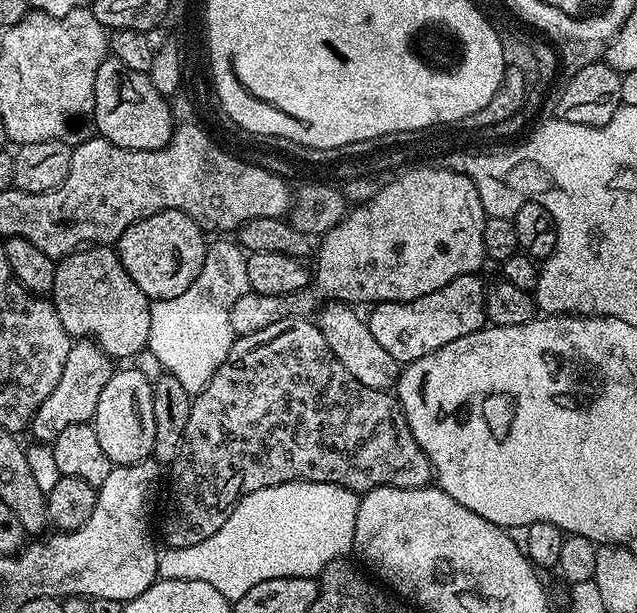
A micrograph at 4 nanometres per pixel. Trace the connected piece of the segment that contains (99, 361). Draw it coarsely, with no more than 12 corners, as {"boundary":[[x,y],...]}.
{"boundary":[[75,339],[64,374],[30,419],[29,435],[53,442],[91,423],[115,361]]}

